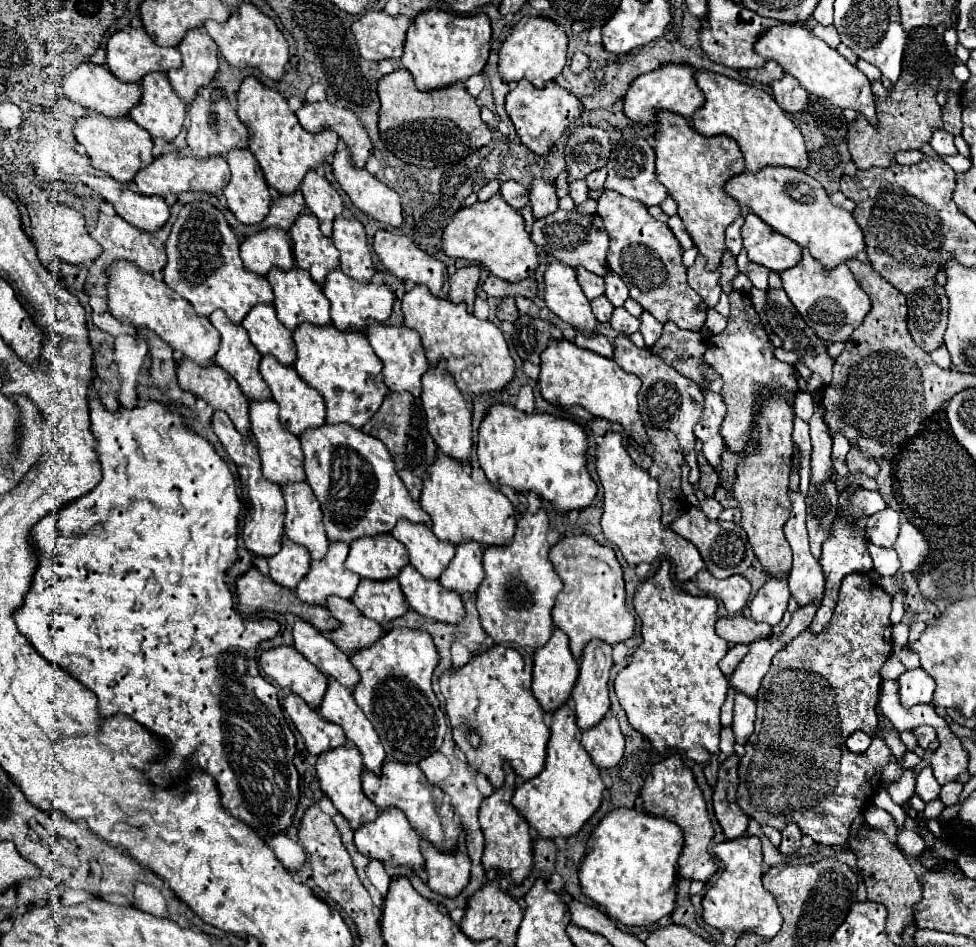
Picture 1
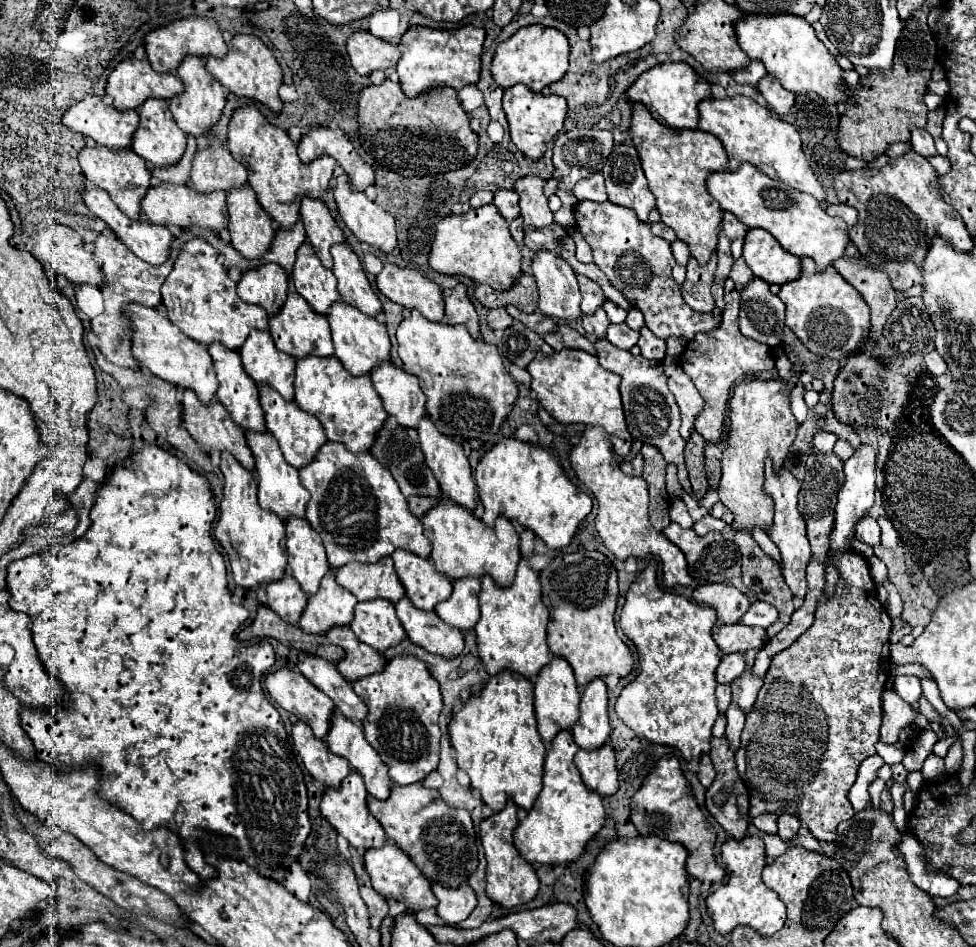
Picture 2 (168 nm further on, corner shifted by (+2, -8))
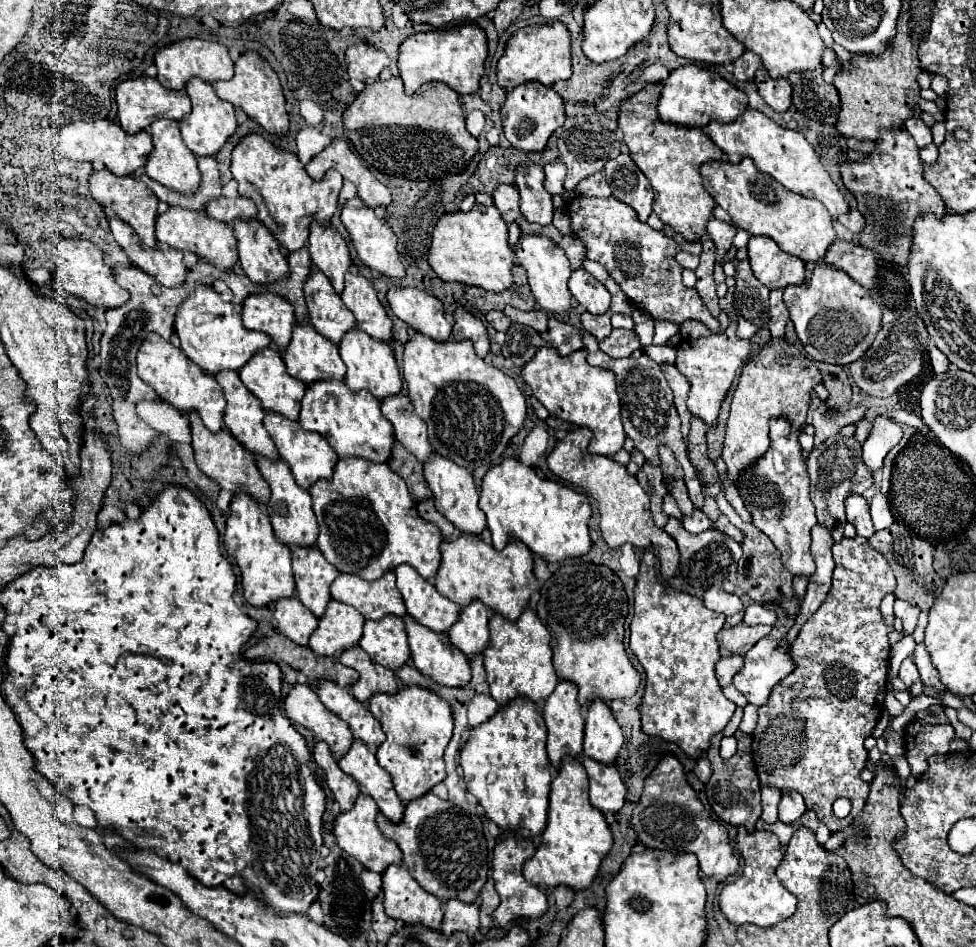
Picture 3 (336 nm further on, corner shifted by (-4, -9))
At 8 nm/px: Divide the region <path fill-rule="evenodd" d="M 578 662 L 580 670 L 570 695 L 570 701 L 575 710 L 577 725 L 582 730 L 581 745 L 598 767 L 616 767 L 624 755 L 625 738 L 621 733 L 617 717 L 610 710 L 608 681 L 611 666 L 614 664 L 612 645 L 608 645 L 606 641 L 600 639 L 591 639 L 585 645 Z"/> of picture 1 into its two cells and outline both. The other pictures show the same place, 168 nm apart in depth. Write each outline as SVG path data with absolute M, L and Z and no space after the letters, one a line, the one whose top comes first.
M591 639L585 645L578 662L580 670L577 682L570 695L570 701L575 710L577 725L582 731L585 731L593 727L593 725L597 725L597 722L601 721L601 718L611 711L608 681L610 679L611 666L614 664L612 660L612 645L608 645L606 641L601 641L600 639Z
M610 711L597 725L582 731L581 745L598 767L616 767L623 758L625 748L625 738L617 717Z

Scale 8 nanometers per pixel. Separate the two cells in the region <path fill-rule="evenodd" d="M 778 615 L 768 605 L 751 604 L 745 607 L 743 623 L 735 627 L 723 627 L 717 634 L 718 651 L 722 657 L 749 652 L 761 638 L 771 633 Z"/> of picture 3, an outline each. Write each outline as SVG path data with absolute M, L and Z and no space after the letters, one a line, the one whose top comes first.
M751 604L745 607L743 623L747 626L769 625L773 626L778 620L778 615L768 605Z
M737 624L735 627L723 627L717 634L718 651L722 657L741 655L749 652L761 638L771 633L772 626Z

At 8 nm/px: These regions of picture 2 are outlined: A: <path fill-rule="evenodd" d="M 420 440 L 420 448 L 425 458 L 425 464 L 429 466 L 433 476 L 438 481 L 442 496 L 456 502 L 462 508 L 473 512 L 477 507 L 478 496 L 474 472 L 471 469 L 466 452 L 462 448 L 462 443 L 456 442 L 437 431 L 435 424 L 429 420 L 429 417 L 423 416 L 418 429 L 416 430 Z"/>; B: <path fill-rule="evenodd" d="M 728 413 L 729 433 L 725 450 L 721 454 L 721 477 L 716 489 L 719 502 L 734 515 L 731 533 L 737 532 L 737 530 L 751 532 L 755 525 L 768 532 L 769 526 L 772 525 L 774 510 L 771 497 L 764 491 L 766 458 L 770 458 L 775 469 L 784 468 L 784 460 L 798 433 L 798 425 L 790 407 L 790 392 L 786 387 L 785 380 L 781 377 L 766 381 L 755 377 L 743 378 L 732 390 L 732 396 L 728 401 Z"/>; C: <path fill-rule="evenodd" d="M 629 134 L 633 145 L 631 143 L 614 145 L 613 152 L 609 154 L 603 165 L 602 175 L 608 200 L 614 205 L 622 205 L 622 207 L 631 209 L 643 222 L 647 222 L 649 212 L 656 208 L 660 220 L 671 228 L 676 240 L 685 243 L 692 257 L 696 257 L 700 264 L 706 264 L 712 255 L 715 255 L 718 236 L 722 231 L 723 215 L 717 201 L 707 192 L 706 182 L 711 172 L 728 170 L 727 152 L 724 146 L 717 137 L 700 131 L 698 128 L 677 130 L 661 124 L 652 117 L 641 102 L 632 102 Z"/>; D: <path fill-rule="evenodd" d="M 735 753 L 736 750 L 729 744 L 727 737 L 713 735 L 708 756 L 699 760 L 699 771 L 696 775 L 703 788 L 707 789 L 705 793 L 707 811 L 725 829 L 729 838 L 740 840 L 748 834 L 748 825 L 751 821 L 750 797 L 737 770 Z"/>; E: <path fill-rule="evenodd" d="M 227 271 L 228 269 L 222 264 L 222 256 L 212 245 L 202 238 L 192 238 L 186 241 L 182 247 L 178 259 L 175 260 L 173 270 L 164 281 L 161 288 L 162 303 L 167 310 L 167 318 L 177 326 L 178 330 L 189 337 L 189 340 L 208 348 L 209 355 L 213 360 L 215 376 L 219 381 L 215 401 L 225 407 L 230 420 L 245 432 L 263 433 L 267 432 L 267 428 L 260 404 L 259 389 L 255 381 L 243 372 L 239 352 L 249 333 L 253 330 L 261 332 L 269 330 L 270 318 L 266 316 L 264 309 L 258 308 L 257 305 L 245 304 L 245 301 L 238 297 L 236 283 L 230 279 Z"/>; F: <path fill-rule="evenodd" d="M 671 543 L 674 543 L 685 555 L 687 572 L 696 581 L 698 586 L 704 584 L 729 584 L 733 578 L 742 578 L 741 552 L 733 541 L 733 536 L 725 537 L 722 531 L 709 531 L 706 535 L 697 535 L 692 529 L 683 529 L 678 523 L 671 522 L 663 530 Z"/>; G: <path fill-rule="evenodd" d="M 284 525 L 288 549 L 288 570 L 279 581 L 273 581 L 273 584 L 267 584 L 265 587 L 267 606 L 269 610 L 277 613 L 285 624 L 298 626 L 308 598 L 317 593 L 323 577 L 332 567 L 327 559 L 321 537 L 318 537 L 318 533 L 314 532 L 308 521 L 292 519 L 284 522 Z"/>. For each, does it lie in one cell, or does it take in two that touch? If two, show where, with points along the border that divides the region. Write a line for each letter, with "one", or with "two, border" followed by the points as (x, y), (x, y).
A: one
B: one
C: two, border (633, 145), (647, 181), (648, 190), (654, 197), (655, 207)
D: two, border (708, 755), (712, 762), (714, 776), (712, 783), (706, 788)
E: two, border (208, 348), (214, 343), (219, 343), (231, 351), (238, 352)
F: one
G: two, border (287, 570), (298, 584), (308, 597)

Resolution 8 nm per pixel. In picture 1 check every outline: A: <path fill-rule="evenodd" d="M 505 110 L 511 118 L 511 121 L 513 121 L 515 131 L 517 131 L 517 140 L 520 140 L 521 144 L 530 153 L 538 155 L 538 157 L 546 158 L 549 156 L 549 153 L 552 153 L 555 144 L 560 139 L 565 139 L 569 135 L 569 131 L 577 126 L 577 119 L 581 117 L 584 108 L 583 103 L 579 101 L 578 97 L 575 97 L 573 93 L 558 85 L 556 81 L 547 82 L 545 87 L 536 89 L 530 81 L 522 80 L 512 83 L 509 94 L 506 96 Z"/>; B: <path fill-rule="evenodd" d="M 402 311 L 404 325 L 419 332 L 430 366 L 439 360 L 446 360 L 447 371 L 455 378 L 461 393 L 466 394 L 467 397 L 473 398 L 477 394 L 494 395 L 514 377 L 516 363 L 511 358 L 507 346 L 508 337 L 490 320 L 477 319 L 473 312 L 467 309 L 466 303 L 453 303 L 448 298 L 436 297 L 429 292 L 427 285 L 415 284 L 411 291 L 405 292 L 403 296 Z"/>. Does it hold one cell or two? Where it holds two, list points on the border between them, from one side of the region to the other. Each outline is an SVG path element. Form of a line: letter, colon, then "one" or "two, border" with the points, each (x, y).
A: one
B: one

